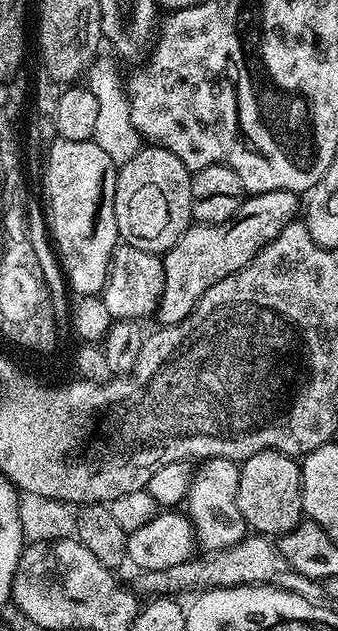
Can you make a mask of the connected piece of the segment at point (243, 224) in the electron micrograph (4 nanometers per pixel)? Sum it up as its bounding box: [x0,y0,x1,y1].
[159,190,299,326]

